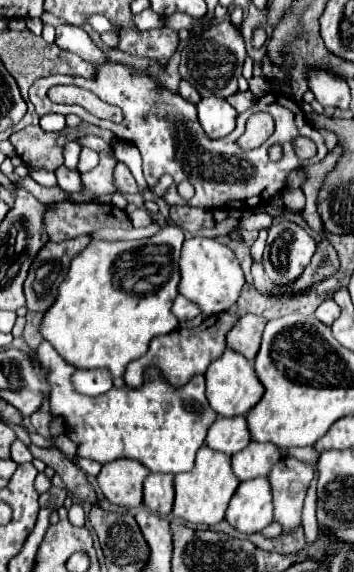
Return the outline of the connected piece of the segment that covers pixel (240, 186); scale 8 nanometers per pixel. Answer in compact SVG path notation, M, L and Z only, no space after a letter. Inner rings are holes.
M61 24L57 26L57 38L55 38L55 44L59 44L61 48L65 50L71 50L79 56L83 56L85 60L89 62L99 62L99 74L95 80L85 80L85 78L71 78L71 76L63 76L63 74L55 74L55 76L47 76L47 78L39 78L31 88L29 88L29 100L33 102L35 106L35 112L39 116L45 116L45 114L77 114L81 120L87 120L91 124L97 124L101 128L109 128L115 132L115 136L119 140L127 140L131 144L135 144L141 152L141 158L143 158L143 174L145 174L145 180L149 186L155 186L159 182L159 178L163 174L171 174L173 176L173 186L167 188L163 200L173 206L173 204L179 204L179 206L203 206L203 208L247 208L247 198L251 196L259 196L263 190L267 190L269 186L281 190L285 186L285 178L287 174L297 168L297 166L305 166L305 162L301 162L293 148L291 148L291 140L295 136L307 136L311 138L315 144L317 144L317 154L313 158L313 164L323 160L325 154L327 154L327 148L325 148L325 142L323 142L323 136L313 128L309 126L309 122L305 120L305 114L303 110L285 94L281 92L267 92L263 94L247 112L238 114L240 122L236 123L236 127L225 138L219 138L219 140L209 140L201 126L197 126L197 110L195 110L195 104L187 102L185 98L177 96L177 94L171 94L167 90L159 90L153 80L149 80L145 74L139 74L139 72L131 72L123 66L107 66L103 64L103 54L97 50L97 46L91 42L89 34L81 28L81 26L73 26L73 24ZM55 84L75 84L75 86L81 86L85 90L91 90L93 94L97 94L103 102L107 104L115 104L123 110L123 122L121 124L115 124L115 122L109 122L109 120L99 120L99 118L93 118L85 108L81 106L63 106L63 104L55 104L47 98L47 90ZM253 112L269 112L273 114L273 120L275 120L275 132L273 136L259 148L255 150L249 150L249 152L243 152L235 140L243 134L245 130L245 122L247 118L253 114ZM275 142L281 142L283 144L283 156L281 160L273 162L269 158L269 148L271 144ZM201 158L221 158L221 160L229 160L229 164L201 164ZM181 180L189 180L193 186L195 186L195 198L193 200L183 200L179 194L177 194L177 184Z

